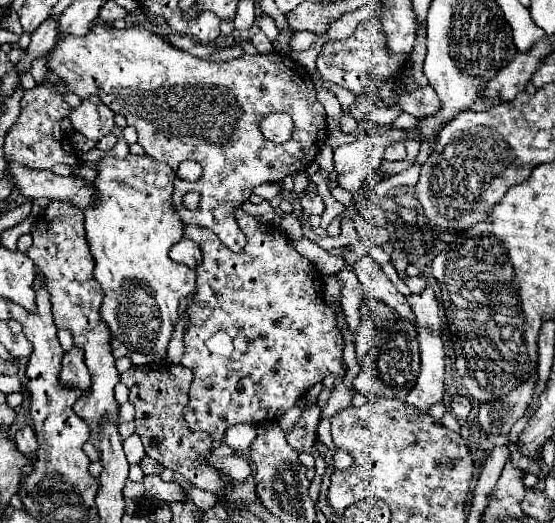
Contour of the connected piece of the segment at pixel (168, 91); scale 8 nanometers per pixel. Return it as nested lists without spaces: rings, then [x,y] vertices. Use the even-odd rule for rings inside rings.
[[[98,24],[86,36],[64,36],[58,40],[48,52],[48,68],[52,68],[80,98],[98,96],[114,114],[122,114],[128,126],[136,128],[138,144],[148,156],[166,162],[172,170],[176,170],[182,160],[200,162],[204,172],[198,182],[186,182],[180,178],[174,180],[172,206],[176,206],[184,222],[210,228],[232,252],[242,252],[246,246],[246,236],[238,228],[232,208],[248,200],[256,186],[264,182],[280,182],[288,174],[306,170],[328,138],[326,110],[316,100],[312,76],[288,54],[244,54],[234,60],[214,62],[178,50],[166,42],[166,38],[138,26],[118,30],[114,26]],[[276,112],[292,116],[294,122],[292,138],[282,144],[266,140],[260,130],[262,118]],[[190,190],[200,194],[198,212],[190,212],[182,206],[182,196]]]

